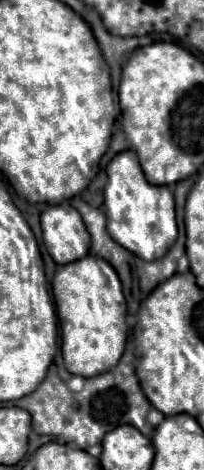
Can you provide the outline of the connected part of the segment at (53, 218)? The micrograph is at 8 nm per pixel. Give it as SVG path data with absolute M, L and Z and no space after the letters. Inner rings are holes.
M69 203L47 207L41 213L43 241L55 263L71 263L87 255L89 231L75 207Z

